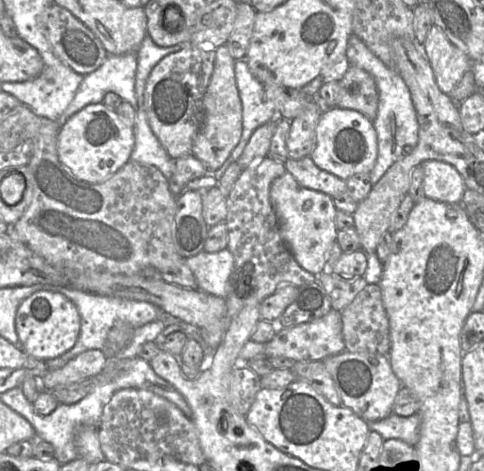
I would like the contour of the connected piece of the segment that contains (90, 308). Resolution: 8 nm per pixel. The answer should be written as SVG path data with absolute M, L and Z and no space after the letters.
M44 285L42 290L48 290L63 294L75 304L80 315L80 333L75 345L73 348L61 356L46 360L45 363L48 370L56 370L62 368L68 361L87 350L102 350L105 345L108 332L117 320L127 322L131 324L135 329L137 329L149 322L161 320L163 318L163 313L165 313L159 307L145 301L100 296L88 293L86 291L53 285Z

